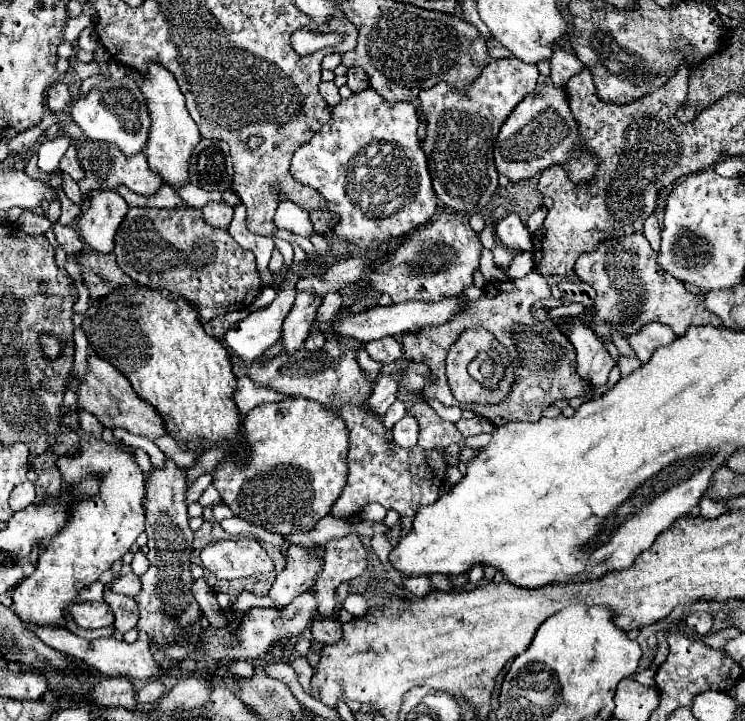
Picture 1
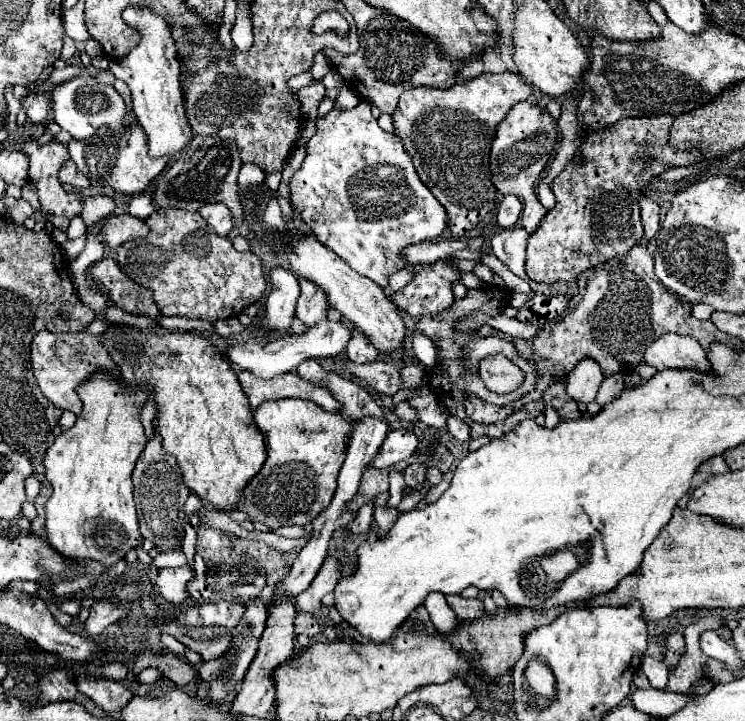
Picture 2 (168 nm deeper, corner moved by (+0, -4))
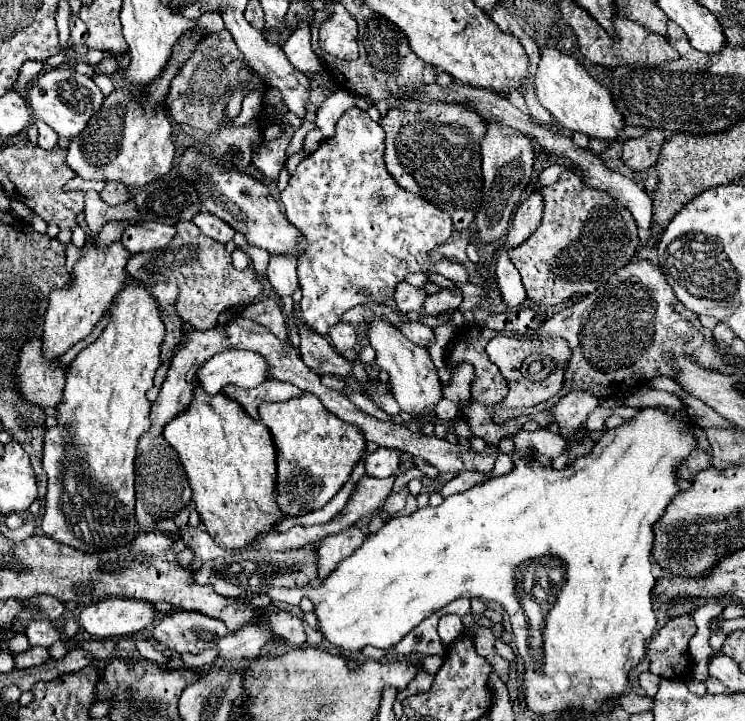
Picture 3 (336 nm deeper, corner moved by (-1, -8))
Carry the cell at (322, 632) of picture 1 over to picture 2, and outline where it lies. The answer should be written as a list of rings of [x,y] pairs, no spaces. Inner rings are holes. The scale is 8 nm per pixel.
[[[298,611],[296,617],[294,617],[294,633],[300,635],[300,633],[306,633],[308,637],[314,637],[320,633],[320,625],[318,625],[318,619],[312,617],[310,613],[302,613]]]

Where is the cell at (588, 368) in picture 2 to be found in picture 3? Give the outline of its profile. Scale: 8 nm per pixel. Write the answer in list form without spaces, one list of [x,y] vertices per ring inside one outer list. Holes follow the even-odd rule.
[[[571,391],[563,395],[553,409],[553,419],[561,425],[561,437],[569,437],[585,425],[587,415],[597,407],[599,399],[591,391]]]

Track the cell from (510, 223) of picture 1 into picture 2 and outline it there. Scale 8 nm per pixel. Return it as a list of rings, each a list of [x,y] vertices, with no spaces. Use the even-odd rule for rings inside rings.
[[[512,227],[512,229],[502,229],[500,233],[496,233],[490,241],[490,247],[492,247],[492,253],[502,261],[506,263],[506,267],[526,279],[526,273],[524,273],[524,259],[526,259],[526,241],[528,241],[528,231],[522,229],[522,227]]]

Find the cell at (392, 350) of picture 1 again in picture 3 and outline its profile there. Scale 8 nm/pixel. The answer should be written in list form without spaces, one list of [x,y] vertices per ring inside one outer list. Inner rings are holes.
[[[337,323],[329,329],[329,337],[337,351],[349,351],[357,347],[357,333],[349,323]]]

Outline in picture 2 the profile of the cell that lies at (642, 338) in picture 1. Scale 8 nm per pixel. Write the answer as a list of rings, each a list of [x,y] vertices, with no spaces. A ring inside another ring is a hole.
[[[664,333],[658,341],[654,341],[644,359],[648,365],[656,367],[658,371],[664,369],[698,369],[712,373],[712,365],[694,337],[682,337],[674,333]]]

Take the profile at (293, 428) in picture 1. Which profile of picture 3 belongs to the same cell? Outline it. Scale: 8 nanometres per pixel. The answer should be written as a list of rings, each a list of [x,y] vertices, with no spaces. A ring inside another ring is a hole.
[[[309,393],[285,403],[263,403],[259,407],[263,425],[269,427],[277,449],[277,505],[285,517],[299,517],[321,509],[349,481],[349,475],[363,455],[365,439],[353,425],[347,425]]]

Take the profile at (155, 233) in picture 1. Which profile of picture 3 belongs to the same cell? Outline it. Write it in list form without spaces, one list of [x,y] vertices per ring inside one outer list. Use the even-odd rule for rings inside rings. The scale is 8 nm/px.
[[[181,221],[181,223],[175,225],[175,229],[177,229],[175,237],[171,239],[171,243],[165,249],[131,255],[129,261],[127,261],[127,273],[143,285],[153,285],[153,283],[173,283],[173,285],[177,285],[179,287],[179,299],[175,303],[175,313],[183,319],[183,323],[189,323],[197,329],[213,329],[217,325],[217,317],[223,311],[235,309],[241,303],[243,305],[253,303],[255,297],[261,295],[263,285],[257,279],[255,271],[251,267],[247,267],[245,271],[237,271],[231,263],[231,253],[225,251],[225,245],[219,245],[211,237],[205,237],[193,221]]]

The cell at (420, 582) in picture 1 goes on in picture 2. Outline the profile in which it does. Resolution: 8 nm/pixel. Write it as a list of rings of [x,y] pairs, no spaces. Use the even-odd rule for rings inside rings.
[[[430,593],[430,597],[426,597],[424,607],[432,615],[430,621],[438,633],[450,633],[456,629],[456,623],[458,623],[456,613],[450,609],[450,605],[446,603],[446,597],[442,593]]]

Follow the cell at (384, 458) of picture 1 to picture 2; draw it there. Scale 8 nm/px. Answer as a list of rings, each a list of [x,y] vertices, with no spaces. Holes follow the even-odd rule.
[[[368,467],[362,477],[362,487],[360,487],[358,495],[348,503],[350,511],[356,513],[364,503],[372,501],[378,493],[384,493],[384,491],[388,491],[388,471]]]

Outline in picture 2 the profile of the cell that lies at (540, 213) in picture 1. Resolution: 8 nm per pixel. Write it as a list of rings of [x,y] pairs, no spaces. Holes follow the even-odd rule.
[[[516,103],[508,115],[498,123],[496,127],[496,137],[492,141],[492,151],[490,151],[490,173],[492,173],[492,183],[498,193],[502,195],[516,195],[524,201],[522,209],[522,225],[528,233],[534,233],[544,219],[547,210],[542,207],[534,194],[534,184],[542,171],[546,169],[546,163],[558,143],[558,129],[556,121],[548,115],[548,111],[540,109],[538,105],[532,103]]]

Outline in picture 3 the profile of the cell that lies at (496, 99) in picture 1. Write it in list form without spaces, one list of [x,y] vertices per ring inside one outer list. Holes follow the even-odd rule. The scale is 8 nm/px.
[[[411,99],[401,107],[391,107],[379,125],[385,129],[385,161],[395,181],[439,205],[451,215],[453,229],[465,231],[483,201],[479,141],[487,133],[487,121],[469,103]]]

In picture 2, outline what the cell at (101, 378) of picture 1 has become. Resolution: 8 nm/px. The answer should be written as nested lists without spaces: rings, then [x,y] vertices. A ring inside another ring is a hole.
[[[40,331],[34,341],[32,341],[32,369],[38,387],[42,389],[42,395],[54,403],[60,409],[68,409],[76,415],[82,411],[82,401],[76,395],[76,387],[90,377],[90,373],[102,369],[118,375],[118,367],[102,347],[102,337],[100,335],[90,335],[84,331],[76,333],[50,333],[50,331]]]

